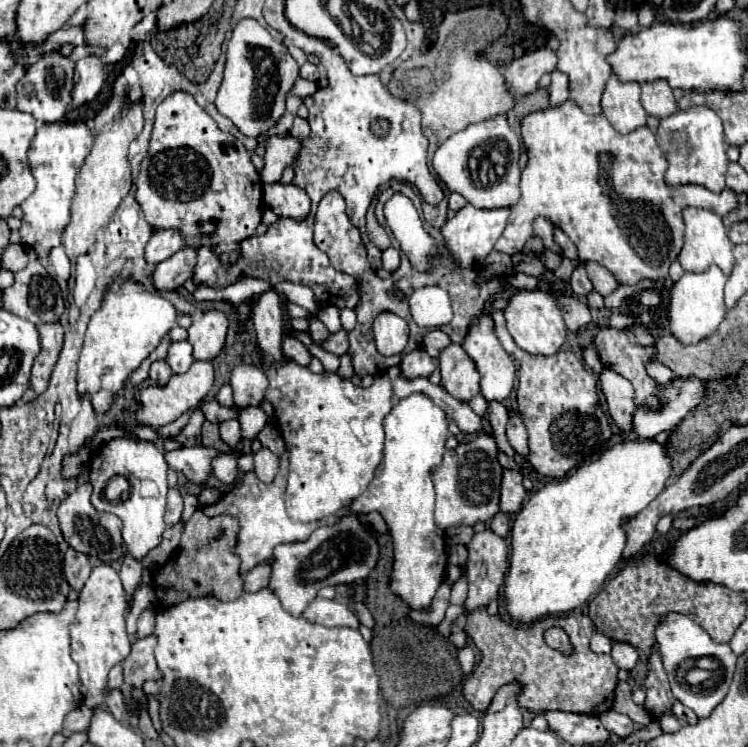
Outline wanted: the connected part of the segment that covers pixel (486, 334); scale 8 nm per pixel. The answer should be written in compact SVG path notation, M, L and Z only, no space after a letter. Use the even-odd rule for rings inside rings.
M481 313L475 317L475 321L469 325L469 331L465 335L463 341L463 349L467 351L467 355L475 361L479 373L481 373L481 395L487 401L503 401L511 395L513 385L515 385L515 363L513 357L501 347L499 337L495 335L495 321L489 313Z

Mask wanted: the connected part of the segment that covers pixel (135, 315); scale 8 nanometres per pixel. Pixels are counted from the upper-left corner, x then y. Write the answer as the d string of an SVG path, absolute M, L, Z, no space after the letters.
M125 277L119 283L107 285L101 309L91 317L85 345L79 357L79 393L89 395L93 409L105 413L117 391L123 389L127 377L149 357L163 337L177 325L179 311L157 291L147 291L143 283Z

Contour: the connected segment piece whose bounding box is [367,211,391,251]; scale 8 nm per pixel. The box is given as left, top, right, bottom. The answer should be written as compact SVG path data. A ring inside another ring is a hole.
M367 211L367 233L369 233L369 239L373 245L377 245L380 250L385 250L391 246L390 239L383 227L377 223L375 215L371 215Z

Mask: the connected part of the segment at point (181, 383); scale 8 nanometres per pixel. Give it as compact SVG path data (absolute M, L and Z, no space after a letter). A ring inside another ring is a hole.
M193 361L191 369L187 373L173 375L165 387L147 387L147 389L137 391L135 397L143 405L143 409L135 415L137 421L141 421L149 427L161 427L161 425L175 421L179 415L193 409L199 401L203 401L207 397L207 393L213 387L213 379L215 379L215 369L213 369L211 361Z

